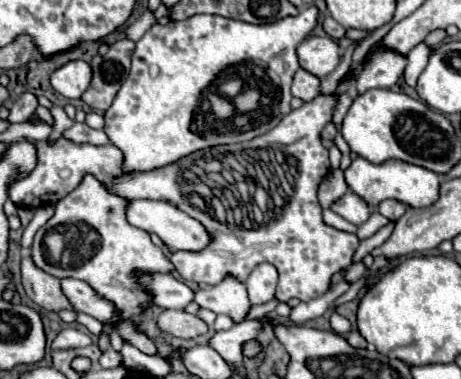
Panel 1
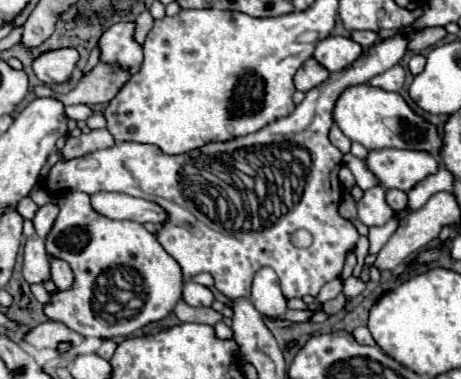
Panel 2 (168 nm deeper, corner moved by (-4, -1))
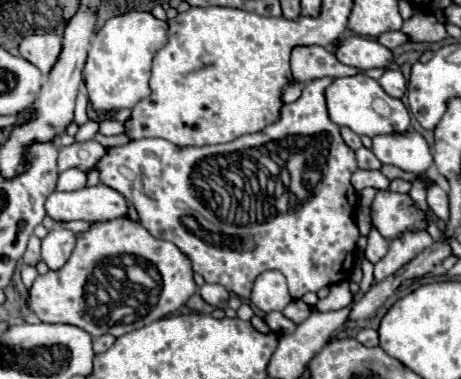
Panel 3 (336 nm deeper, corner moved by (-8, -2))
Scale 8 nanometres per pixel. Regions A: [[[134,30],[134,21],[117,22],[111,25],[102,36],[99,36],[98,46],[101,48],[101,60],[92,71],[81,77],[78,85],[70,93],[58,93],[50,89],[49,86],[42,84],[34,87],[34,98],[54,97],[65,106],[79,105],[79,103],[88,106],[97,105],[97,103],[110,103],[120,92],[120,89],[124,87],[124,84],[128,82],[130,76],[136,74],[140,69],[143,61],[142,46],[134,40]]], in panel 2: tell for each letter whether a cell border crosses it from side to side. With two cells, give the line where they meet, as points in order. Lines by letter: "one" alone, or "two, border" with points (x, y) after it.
A: two, border (100, 60), (118, 62), (132, 74)

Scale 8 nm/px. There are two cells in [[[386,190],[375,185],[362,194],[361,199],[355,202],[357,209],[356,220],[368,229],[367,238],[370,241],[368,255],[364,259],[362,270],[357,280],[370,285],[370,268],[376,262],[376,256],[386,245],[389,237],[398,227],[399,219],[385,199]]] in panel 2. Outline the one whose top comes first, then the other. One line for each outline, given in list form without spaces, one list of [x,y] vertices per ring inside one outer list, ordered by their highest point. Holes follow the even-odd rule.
[[[378,184],[363,192],[361,199],[355,202],[357,222],[366,226],[367,229],[381,227],[396,215],[386,203],[385,193],[386,190]]]
[[[395,215],[384,225],[381,225],[381,227],[375,226],[368,229],[367,238],[370,241],[370,248],[368,255],[366,255],[364,259],[364,264],[362,265],[362,270],[360,271],[357,280],[370,285],[370,268],[374,266],[376,256],[380,254],[380,250],[386,245],[389,237],[396,231],[398,222],[399,219],[397,219],[397,216]]]

